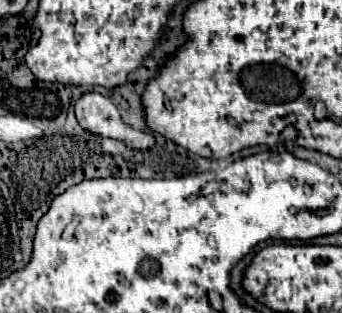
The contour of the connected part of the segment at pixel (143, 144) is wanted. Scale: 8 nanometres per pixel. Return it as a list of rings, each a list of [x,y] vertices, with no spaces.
[[[100,93],[82,95],[82,99],[76,103],[76,119],[86,131],[100,137],[118,139],[130,145],[130,149],[152,149],[156,143],[152,133],[142,133],[122,123],[116,105]]]

